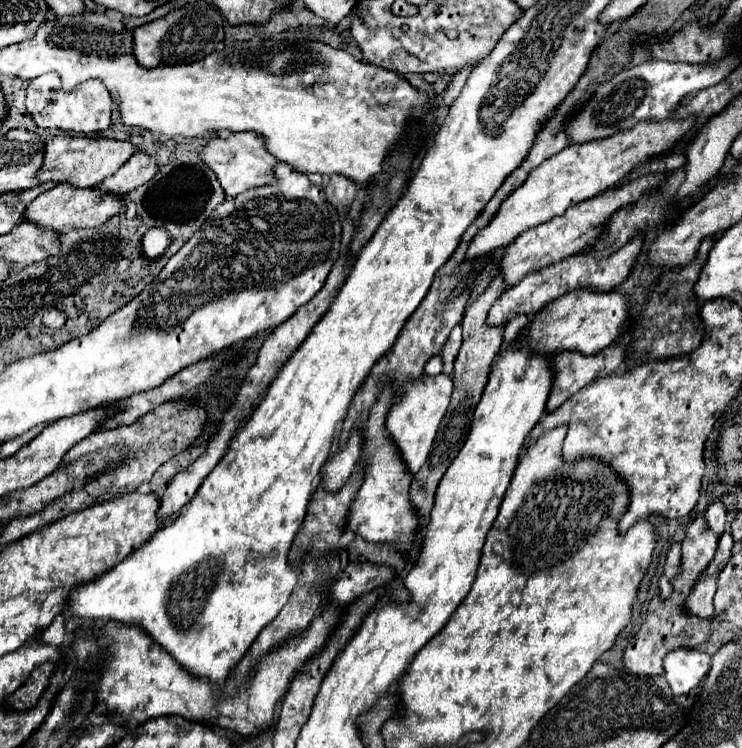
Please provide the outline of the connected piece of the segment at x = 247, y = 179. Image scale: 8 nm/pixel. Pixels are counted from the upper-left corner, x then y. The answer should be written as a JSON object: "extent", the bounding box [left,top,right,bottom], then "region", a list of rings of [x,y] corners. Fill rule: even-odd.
{"extent":[200,132,276,196],"region":[[[242,132],[242,134],[230,134],[228,138],[210,138],[200,152],[202,162],[218,176],[218,182],[222,184],[226,196],[236,196],[248,188],[266,186],[272,178],[272,168],[276,164],[274,156],[264,148],[264,140],[256,136],[254,132]]]}

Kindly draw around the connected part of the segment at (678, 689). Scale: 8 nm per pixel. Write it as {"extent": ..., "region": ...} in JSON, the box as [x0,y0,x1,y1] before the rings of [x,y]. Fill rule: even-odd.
{"extent":[664,648,712,696],"region":[[[678,648],[664,658],[664,676],[676,696],[694,690],[708,674],[712,658],[706,652]]]}

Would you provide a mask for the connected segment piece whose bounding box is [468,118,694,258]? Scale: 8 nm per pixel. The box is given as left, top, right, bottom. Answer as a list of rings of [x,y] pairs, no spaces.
[[[666,118],[662,122],[644,120],[636,124],[634,128],[620,130],[604,140],[572,144],[560,150],[558,154],[544,160],[544,164],[536,166],[528,174],[526,182],[506,198],[506,202],[500,206],[494,220],[490,220],[490,224],[482,228],[472,240],[468,248],[468,258],[478,258],[484,252],[496,250],[500,246],[508,246],[524,230],[544,224],[546,220],[552,220],[554,216],[564,214],[568,206],[588,200],[596,194],[602,194],[608,188],[618,186],[634,168],[640,168],[648,164],[648,160],[654,160],[672,152],[672,148],[676,148],[692,128],[694,128],[692,118],[688,120]]]

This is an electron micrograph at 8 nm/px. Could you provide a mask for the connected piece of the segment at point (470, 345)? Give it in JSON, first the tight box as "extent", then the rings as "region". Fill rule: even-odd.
{"extent":[410,276,506,524],"region":[[[496,276],[488,286],[486,290],[468,306],[466,314],[464,314],[464,320],[462,320],[462,328],[464,328],[464,340],[462,340],[462,348],[456,356],[456,362],[454,362],[454,392],[452,392],[452,402],[448,406],[448,412],[444,416],[444,420],[440,422],[440,430],[436,434],[436,440],[434,440],[434,446],[432,446],[432,452],[428,456],[428,462],[430,464],[424,464],[418,474],[414,476],[414,482],[412,482],[412,488],[410,488],[410,500],[412,504],[416,506],[416,510],[420,512],[422,516],[422,524],[428,522],[430,518],[430,510],[434,506],[434,494],[436,494],[436,488],[438,488],[438,482],[440,478],[444,476],[444,472],[448,470],[448,466],[452,464],[452,460],[456,458],[456,454],[460,452],[462,444],[466,442],[466,436],[470,432],[470,424],[472,424],[472,414],[474,414],[474,408],[478,406],[480,402],[480,396],[486,388],[486,382],[488,382],[488,374],[490,374],[490,364],[492,360],[496,358],[498,350],[500,350],[500,344],[502,344],[502,332],[504,332],[504,324],[500,326],[490,326],[486,324],[486,316],[488,316],[488,310],[492,308],[492,304],[496,302],[496,298],[506,290],[506,284],[504,284],[504,278],[502,276]]]}

